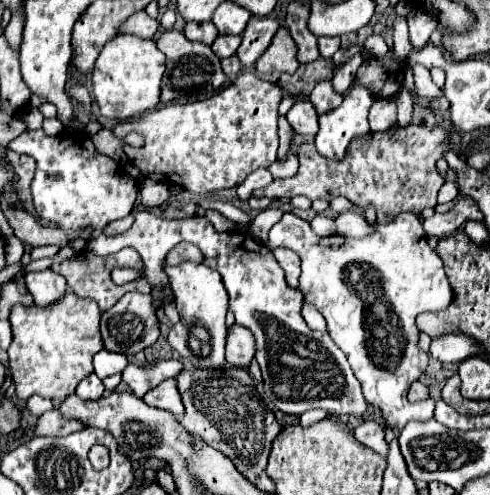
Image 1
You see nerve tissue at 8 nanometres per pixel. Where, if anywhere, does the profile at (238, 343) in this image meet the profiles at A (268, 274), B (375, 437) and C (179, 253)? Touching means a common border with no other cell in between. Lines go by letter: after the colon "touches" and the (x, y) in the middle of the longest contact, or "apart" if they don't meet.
A: touches (250, 332)
B: apart
C: apart

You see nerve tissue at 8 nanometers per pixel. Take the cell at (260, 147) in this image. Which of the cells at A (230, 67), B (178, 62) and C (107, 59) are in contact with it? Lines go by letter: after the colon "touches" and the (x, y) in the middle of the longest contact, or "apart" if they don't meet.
A: touches (237, 75)
B: touches (212, 95)
C: touches (133, 117)

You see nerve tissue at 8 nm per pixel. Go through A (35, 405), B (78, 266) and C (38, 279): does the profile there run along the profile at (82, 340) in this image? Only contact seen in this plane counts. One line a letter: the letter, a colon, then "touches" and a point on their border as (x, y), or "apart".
A: touches (40, 396)
B: touches (86, 297)
C: touches (51, 302)

